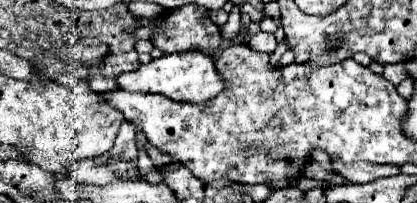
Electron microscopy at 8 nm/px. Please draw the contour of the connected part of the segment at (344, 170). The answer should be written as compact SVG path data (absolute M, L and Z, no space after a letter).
M333 158L333 170L347 178L349 182L367 184L377 178L397 176L401 172L399 166L387 166L387 164L369 164L369 162L357 162L357 164L341 164L337 158Z

